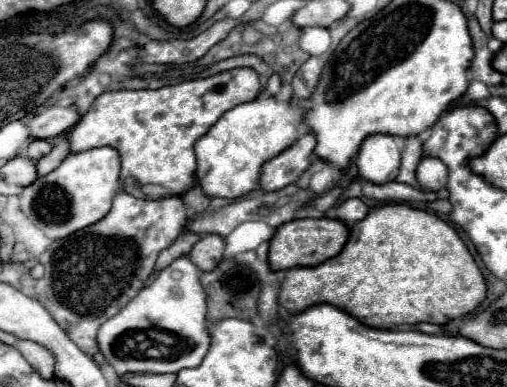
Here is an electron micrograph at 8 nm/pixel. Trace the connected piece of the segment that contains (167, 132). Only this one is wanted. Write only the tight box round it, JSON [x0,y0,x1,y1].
[69,68,259,200]

